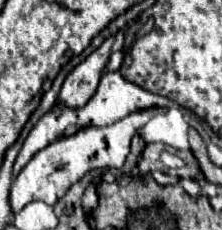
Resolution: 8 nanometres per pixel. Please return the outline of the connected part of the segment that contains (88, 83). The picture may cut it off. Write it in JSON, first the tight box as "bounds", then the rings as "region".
{"bounds":[59,36,115,106],"region":[[[113,36],[107,38],[85,62],[81,62],[71,70],[59,94],[59,100],[63,106],[85,106],[85,102],[89,102],[105,72],[113,42],[115,42]]]}

